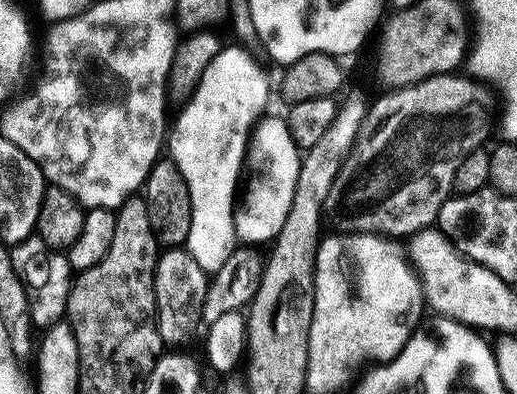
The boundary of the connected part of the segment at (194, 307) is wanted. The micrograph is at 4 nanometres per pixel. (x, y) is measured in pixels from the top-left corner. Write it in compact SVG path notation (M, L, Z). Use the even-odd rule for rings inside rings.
M168 249L165 252L156 261L156 321L165 344L172 349L184 349L187 343L201 338L206 323L204 303L210 275L190 257L188 250Z

